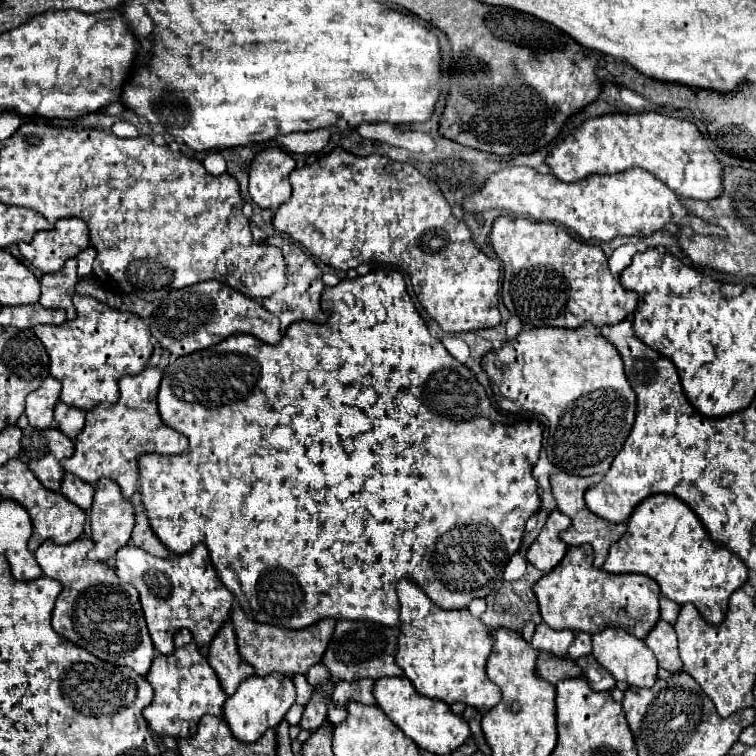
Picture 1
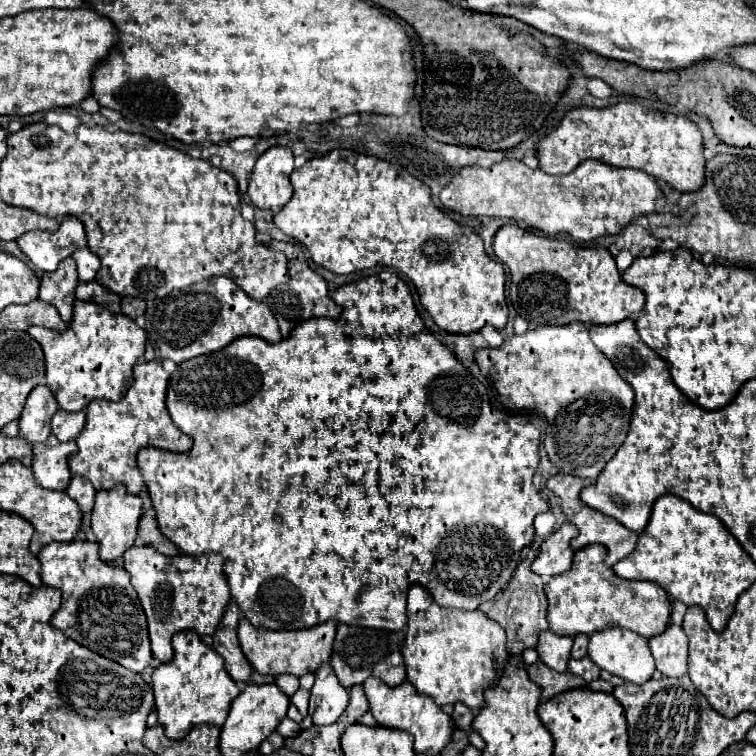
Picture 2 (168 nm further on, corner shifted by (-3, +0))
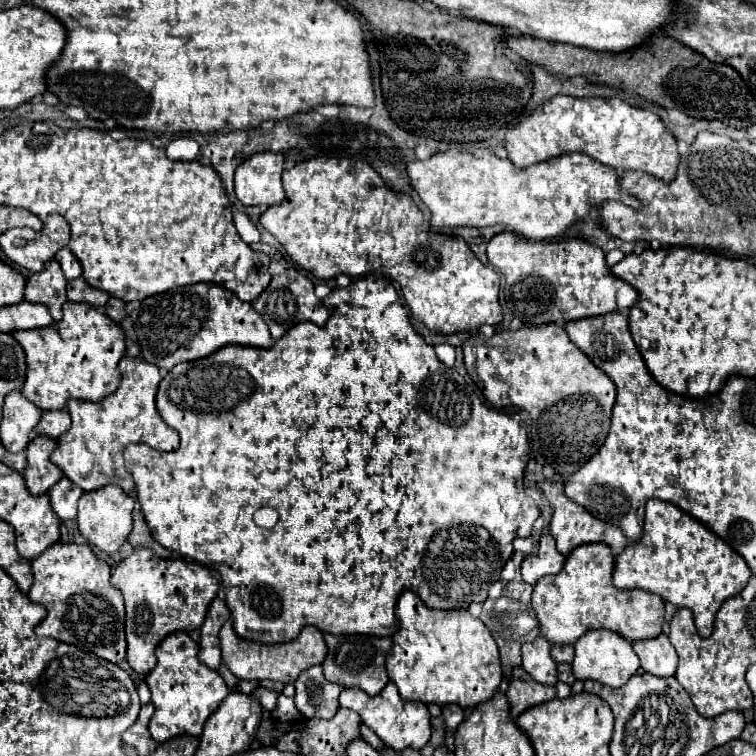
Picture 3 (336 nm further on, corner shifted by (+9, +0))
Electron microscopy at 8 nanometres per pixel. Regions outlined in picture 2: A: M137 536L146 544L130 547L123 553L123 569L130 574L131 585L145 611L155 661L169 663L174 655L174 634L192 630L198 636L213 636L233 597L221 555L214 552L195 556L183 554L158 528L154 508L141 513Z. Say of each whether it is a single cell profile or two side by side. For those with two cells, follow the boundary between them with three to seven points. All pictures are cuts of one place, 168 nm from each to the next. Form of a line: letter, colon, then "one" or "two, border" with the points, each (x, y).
A: two, border (145, 545), (149, 544), (168, 556), (182, 553)

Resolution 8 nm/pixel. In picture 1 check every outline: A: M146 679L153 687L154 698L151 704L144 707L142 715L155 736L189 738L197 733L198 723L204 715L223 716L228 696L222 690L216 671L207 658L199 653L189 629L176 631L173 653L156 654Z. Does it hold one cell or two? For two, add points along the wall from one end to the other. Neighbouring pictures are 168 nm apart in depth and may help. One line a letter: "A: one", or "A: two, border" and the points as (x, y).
A: one

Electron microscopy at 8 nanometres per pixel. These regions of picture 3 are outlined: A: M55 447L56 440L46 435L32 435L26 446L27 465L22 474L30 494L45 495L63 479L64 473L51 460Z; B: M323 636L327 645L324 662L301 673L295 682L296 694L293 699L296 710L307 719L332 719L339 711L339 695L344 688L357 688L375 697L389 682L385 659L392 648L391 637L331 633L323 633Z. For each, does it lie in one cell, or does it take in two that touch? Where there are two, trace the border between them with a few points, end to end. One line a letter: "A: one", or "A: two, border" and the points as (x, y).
A: one
B: two, border (321, 665), (327, 680), (341, 684), (344, 687)

